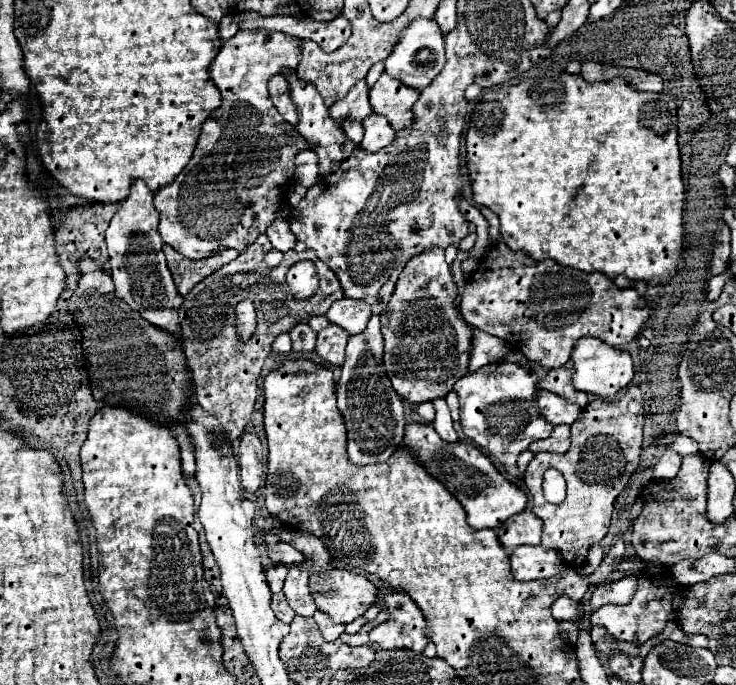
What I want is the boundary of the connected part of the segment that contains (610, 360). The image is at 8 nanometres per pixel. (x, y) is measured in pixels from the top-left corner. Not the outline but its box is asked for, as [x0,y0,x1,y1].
[571,338,633,398]

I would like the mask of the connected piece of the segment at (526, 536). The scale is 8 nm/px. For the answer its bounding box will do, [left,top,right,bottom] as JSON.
[497,510,543,552]

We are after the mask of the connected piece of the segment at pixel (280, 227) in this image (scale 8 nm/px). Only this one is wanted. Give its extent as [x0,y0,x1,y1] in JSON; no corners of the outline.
[267,218,297,252]

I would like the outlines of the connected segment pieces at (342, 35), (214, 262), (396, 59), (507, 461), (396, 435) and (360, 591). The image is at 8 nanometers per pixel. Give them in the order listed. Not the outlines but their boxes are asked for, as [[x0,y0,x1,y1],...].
[[239,12,351,52],[163,244,239,296],[385,18,445,92],[453,362,553,476],[335,316,403,466],[309,568,377,624]]

